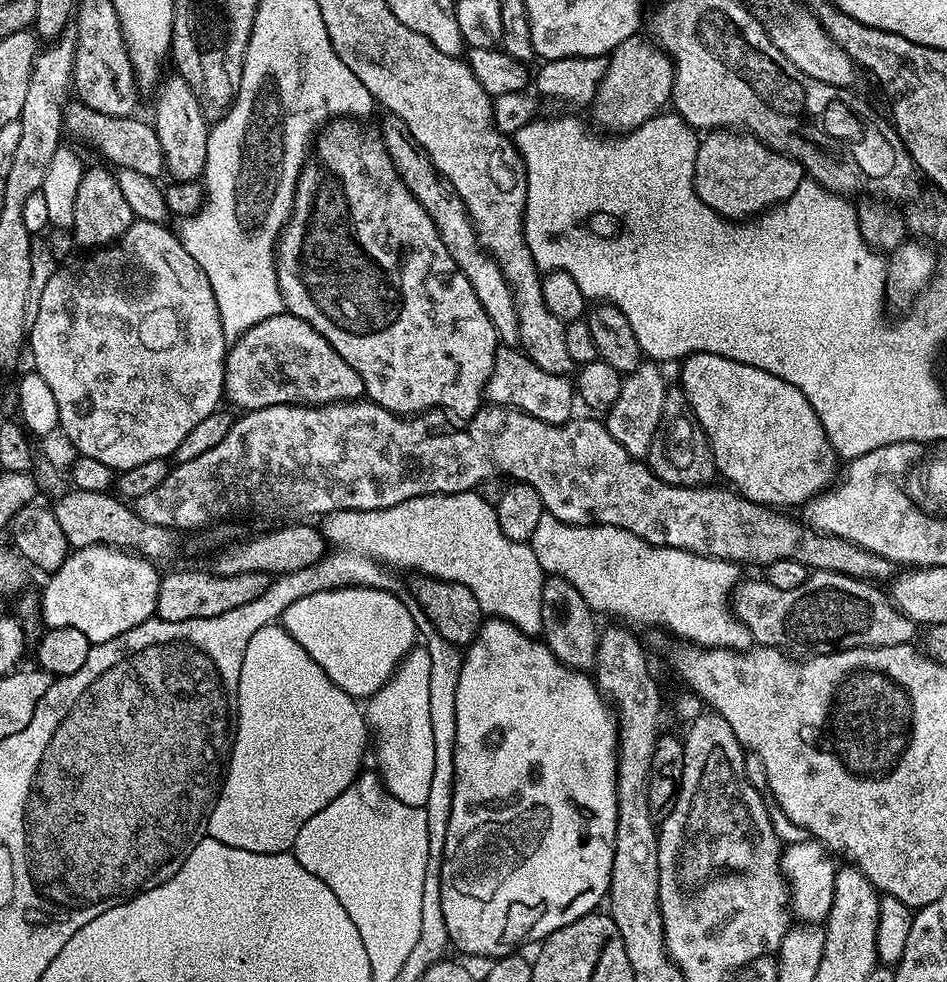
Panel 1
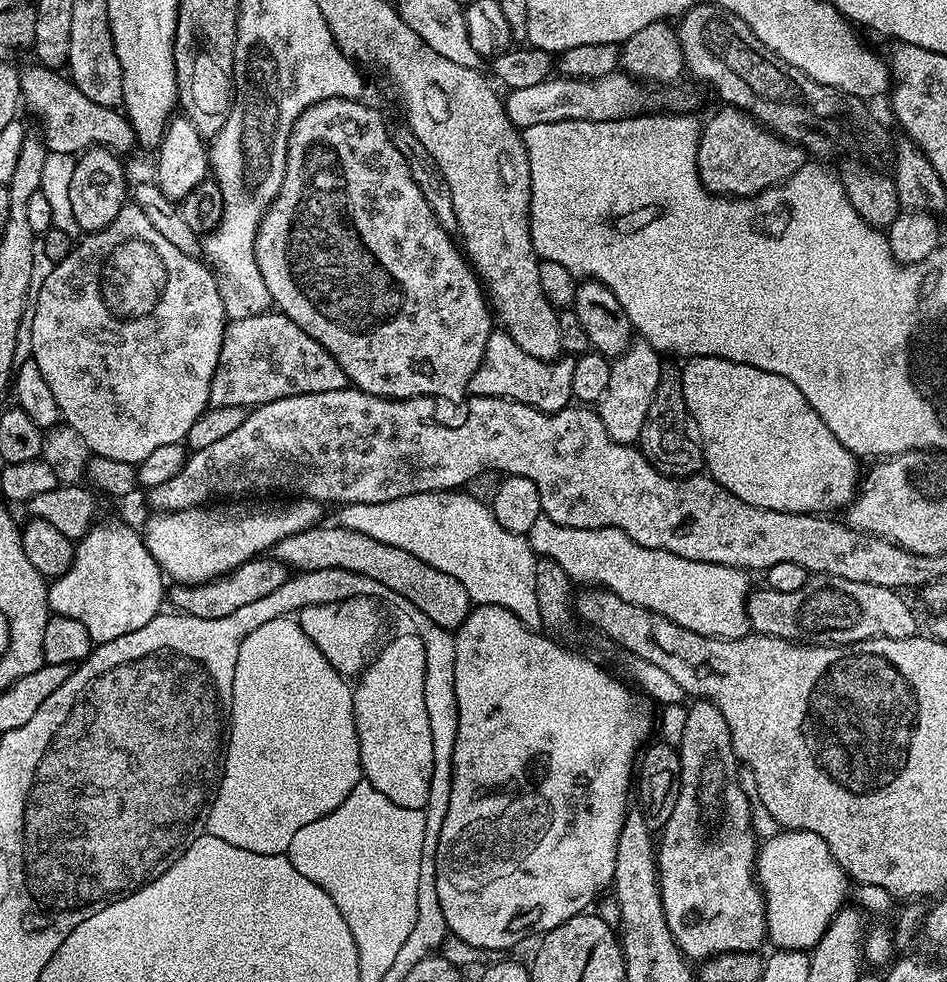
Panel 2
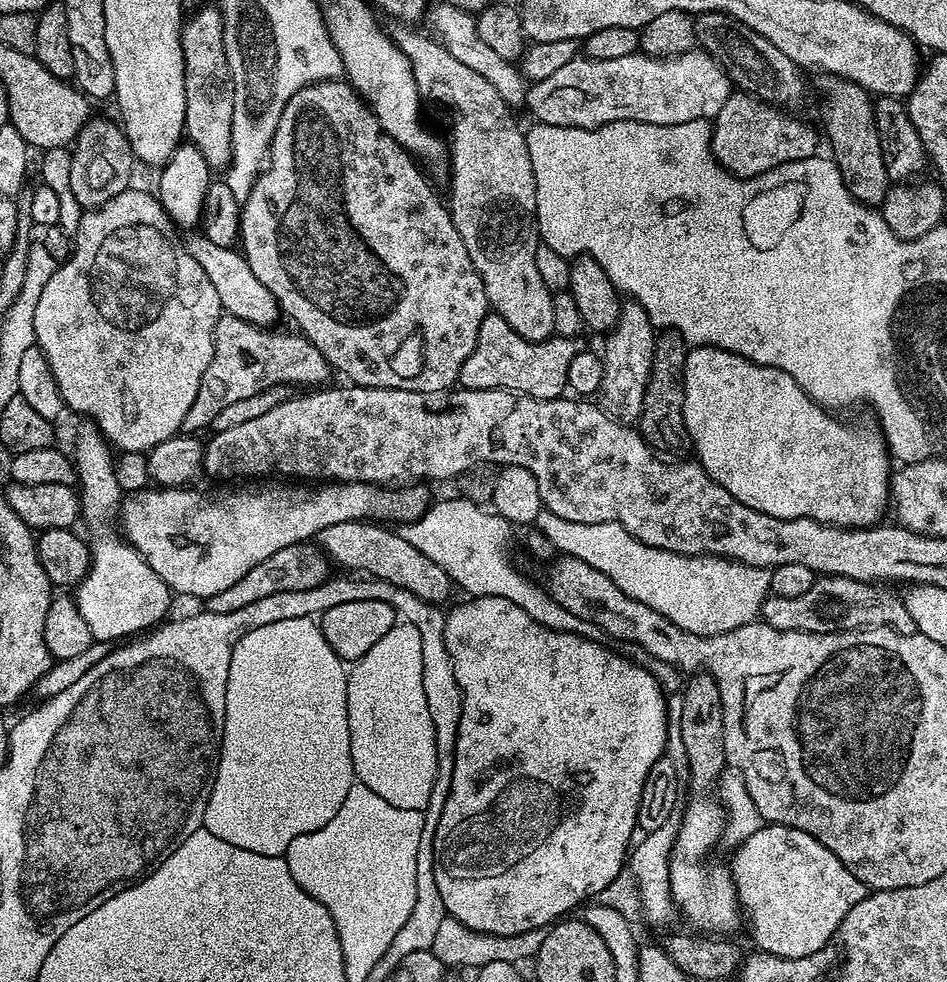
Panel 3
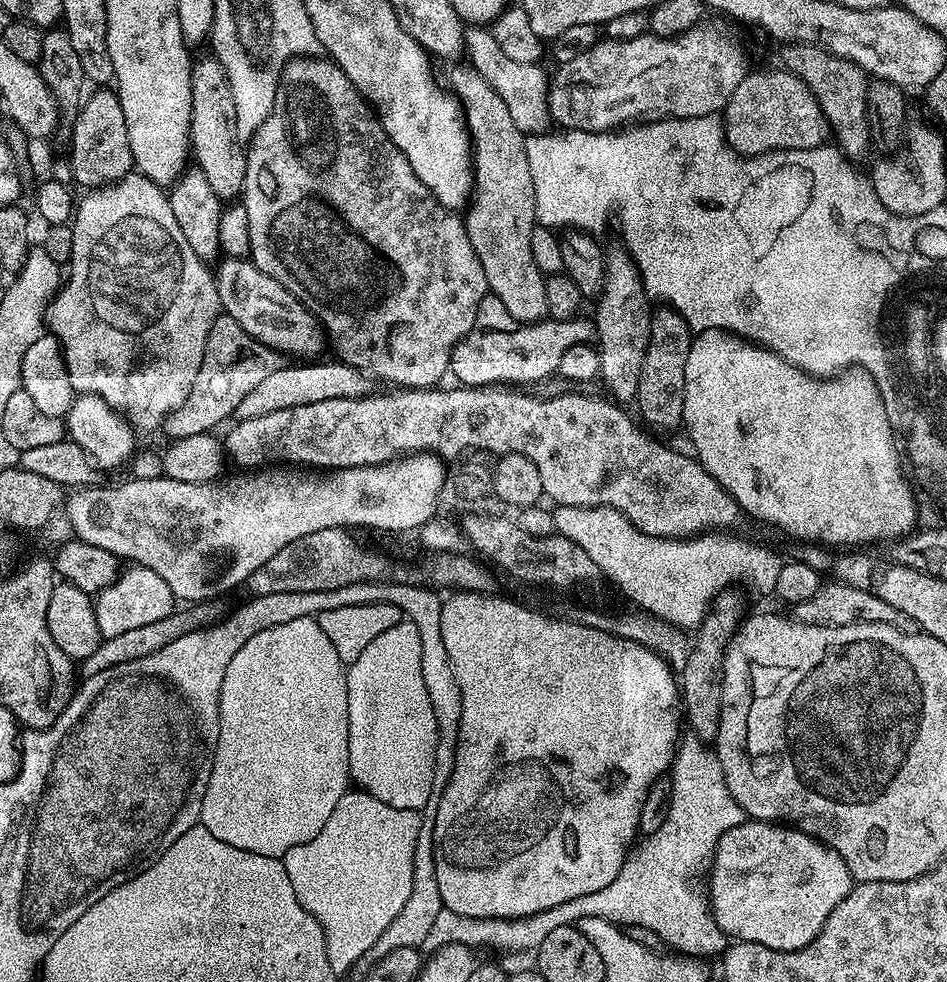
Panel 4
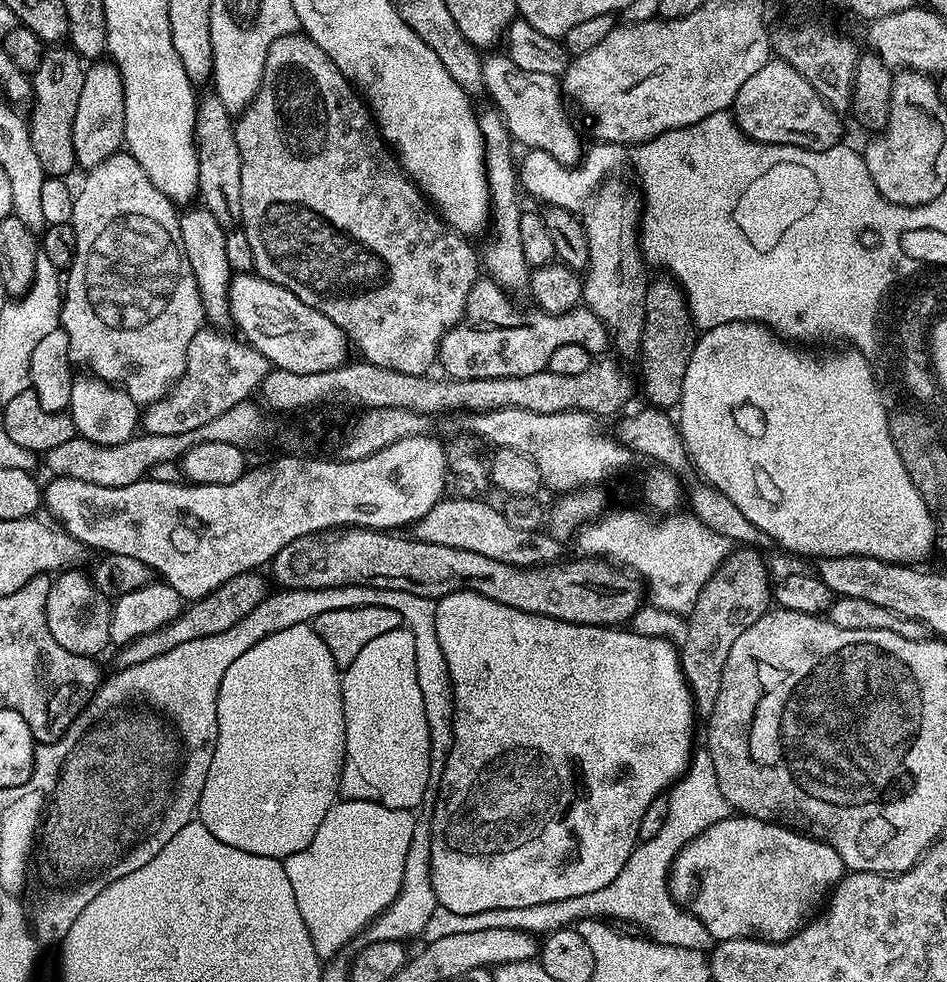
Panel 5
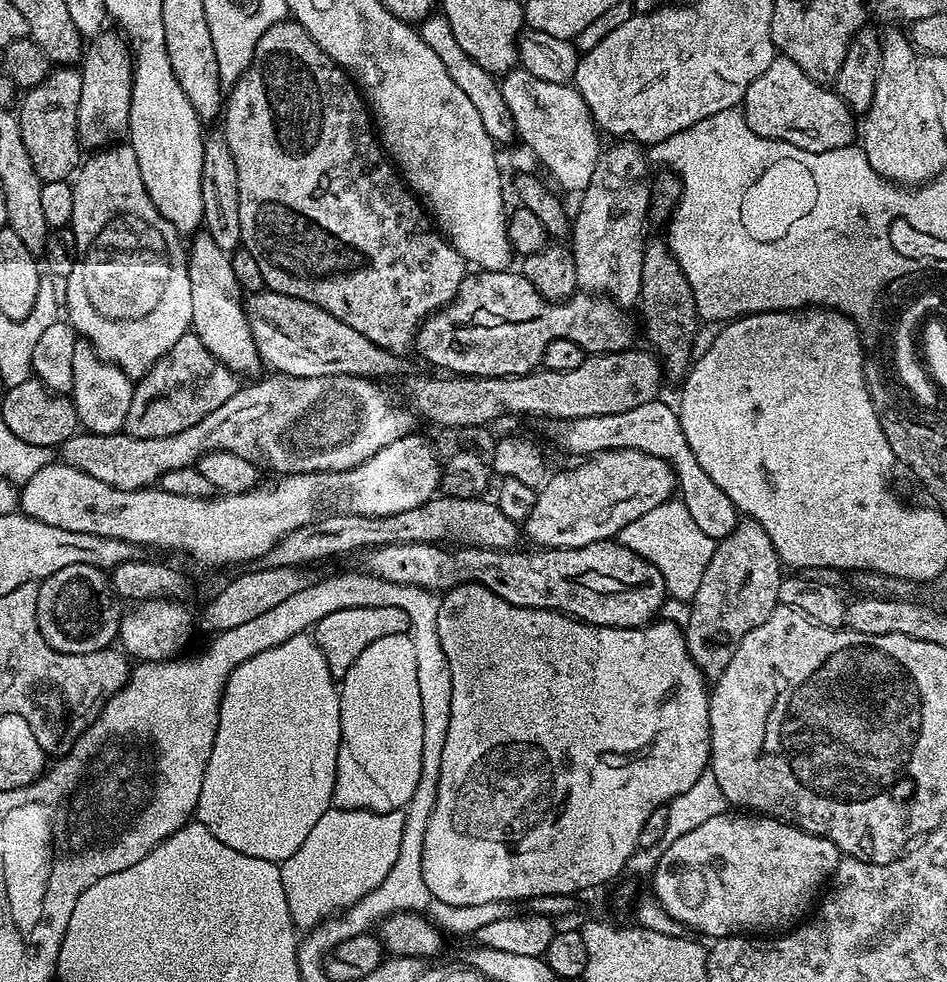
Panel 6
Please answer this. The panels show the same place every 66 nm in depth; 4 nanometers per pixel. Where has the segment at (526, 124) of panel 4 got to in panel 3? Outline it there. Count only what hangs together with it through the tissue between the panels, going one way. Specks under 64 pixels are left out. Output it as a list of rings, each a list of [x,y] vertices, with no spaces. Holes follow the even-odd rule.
[[[451,2],[433,3],[427,13],[426,20],[427,23],[432,23],[433,30],[440,35],[437,37],[439,43],[444,45],[444,49],[450,54],[454,54],[454,58],[458,58],[458,62],[470,66],[470,70],[482,74],[482,78],[486,78],[486,82],[490,82],[494,86],[494,90],[498,90],[498,94],[502,94],[502,98],[508,103],[509,108],[516,110],[519,109],[519,104],[521,107],[525,103],[526,81],[524,73],[513,61],[502,58],[490,46],[486,46],[486,42],[482,42],[482,38],[478,36],[476,16],[473,13],[462,10]]]

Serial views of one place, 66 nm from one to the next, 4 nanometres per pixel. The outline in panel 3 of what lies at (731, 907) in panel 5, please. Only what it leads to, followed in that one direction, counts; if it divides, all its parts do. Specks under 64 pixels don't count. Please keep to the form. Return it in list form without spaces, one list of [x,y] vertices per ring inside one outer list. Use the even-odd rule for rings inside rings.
[[[768,824],[765,827],[759,828],[754,834],[750,834],[750,838],[746,838],[744,843],[739,845],[735,849],[736,852],[730,859],[730,871],[732,874],[732,881],[736,887],[736,897],[740,903],[742,909],[743,919],[746,921],[746,928],[752,931],[752,940],[756,943],[755,947],[762,952],[769,952],[775,956],[781,956],[782,958],[806,958],[812,956],[814,953],[823,951],[826,948],[826,944],[833,941],[836,935],[837,929],[840,928],[841,920],[845,917],[845,914],[857,905],[862,898],[868,896],[870,889],[862,883],[858,878],[850,873],[850,870],[846,869],[845,864],[841,859],[835,857],[830,853],[830,850],[826,850],[824,846],[810,834],[806,834],[802,830],[797,828],[791,828],[790,826],[782,826],[781,824]]]

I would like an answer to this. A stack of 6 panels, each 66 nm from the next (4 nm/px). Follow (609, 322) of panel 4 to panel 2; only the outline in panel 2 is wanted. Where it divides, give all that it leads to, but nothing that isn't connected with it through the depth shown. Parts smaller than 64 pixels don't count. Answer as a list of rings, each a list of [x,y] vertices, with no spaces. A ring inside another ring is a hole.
[[[642,338],[633,339],[632,345],[612,360],[610,386],[606,388],[604,399],[599,401],[598,411],[606,434],[620,444],[635,445],[640,439],[642,426],[646,426],[646,416],[650,414],[650,402],[654,402],[654,390],[658,390],[660,360],[661,353]]]

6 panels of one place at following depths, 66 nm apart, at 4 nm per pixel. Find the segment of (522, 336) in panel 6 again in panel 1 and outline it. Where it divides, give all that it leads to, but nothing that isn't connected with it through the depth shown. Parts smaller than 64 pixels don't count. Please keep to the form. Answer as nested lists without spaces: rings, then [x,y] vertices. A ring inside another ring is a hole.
[[[512,346],[499,349],[494,358],[494,370],[484,387],[484,400],[492,406],[511,406],[521,412],[530,414],[547,424],[564,424],[573,419],[572,400],[574,404],[574,384],[567,376],[546,374],[523,351]]]

